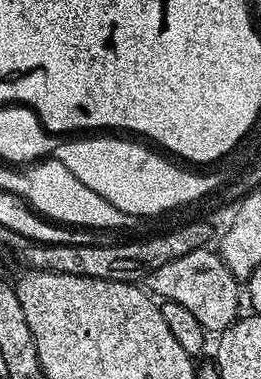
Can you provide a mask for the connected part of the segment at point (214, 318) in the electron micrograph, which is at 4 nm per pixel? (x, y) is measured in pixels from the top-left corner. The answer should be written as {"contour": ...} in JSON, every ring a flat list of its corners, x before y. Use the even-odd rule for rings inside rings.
{"contour":[[210,247,198,248,182,258,173,258,173,262,157,266,157,270,147,275,145,284,160,301,168,300,185,306,185,310,190,310,208,333,221,334,240,315,241,284,225,266,222,255,211,251]]}

